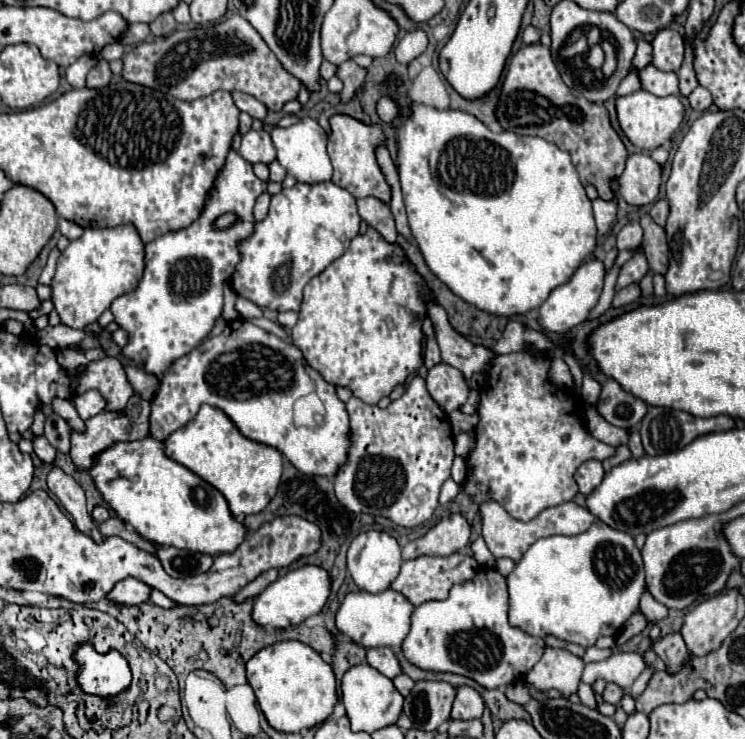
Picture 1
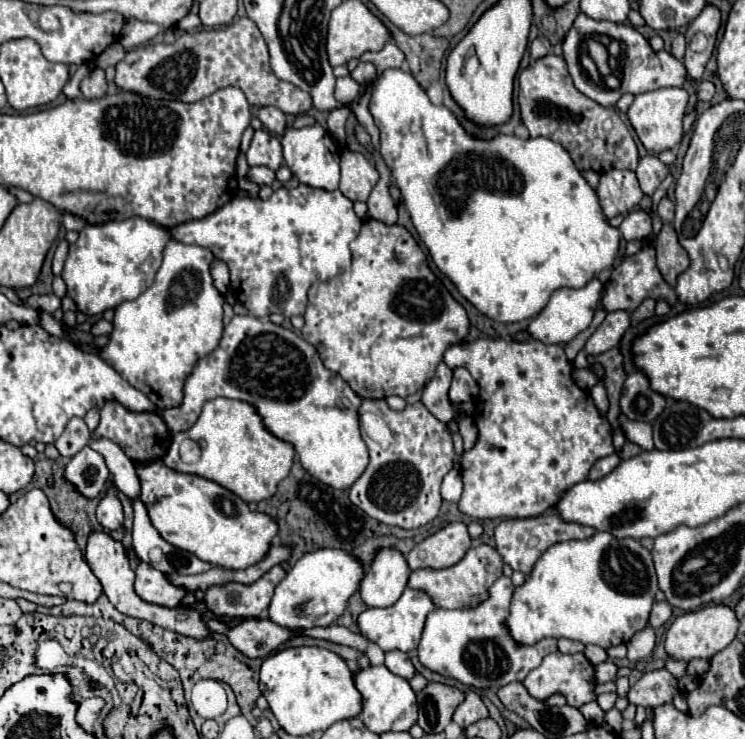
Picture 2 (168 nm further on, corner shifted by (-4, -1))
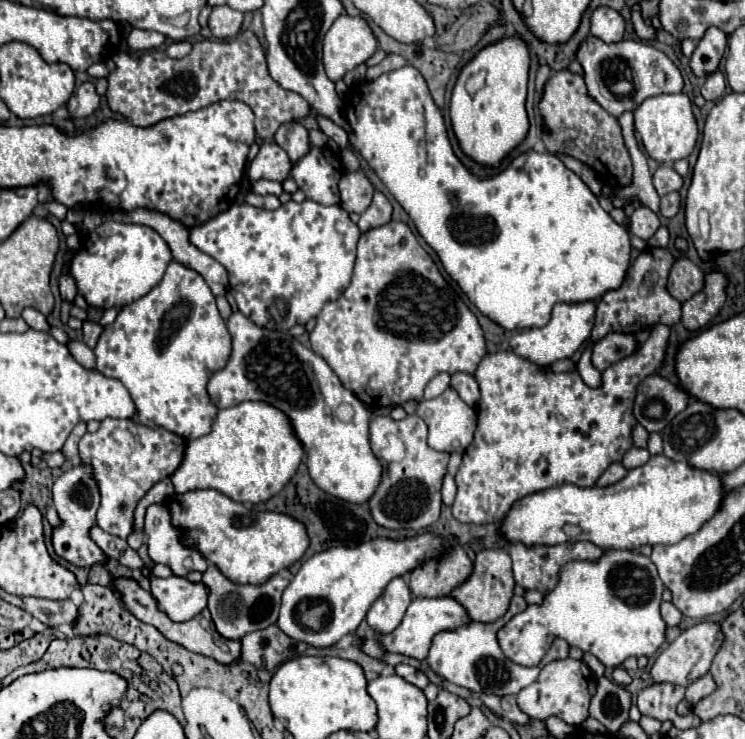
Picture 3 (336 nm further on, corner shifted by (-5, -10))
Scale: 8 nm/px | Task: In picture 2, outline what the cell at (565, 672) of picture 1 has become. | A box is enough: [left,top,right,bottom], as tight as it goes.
[523,651,595,707]

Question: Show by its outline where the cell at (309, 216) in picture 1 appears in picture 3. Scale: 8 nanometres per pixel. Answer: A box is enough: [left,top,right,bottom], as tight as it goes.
[190,200,360,332]

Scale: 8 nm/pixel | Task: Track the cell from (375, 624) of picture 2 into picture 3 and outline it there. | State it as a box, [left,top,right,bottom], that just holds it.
[382,598,472,660]

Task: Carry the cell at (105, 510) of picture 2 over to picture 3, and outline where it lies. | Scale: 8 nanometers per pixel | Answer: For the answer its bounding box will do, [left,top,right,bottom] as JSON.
[78,418,186,540]

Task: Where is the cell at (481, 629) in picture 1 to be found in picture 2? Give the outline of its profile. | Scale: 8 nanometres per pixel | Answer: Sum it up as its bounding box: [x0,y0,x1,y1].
[417,577,557,689]

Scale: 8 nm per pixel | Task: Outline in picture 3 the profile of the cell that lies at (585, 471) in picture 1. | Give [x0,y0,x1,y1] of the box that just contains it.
[598,462,628,486]

